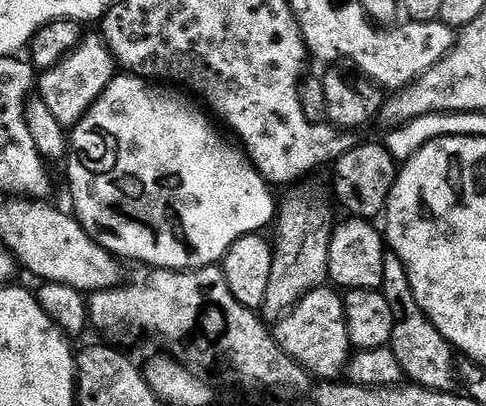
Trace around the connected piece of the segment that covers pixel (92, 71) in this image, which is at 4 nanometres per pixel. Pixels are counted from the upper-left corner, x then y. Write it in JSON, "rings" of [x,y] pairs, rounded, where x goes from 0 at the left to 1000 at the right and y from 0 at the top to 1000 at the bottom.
{"rings":[[[179,84],[169,108],[140,143],[107,170],[84,177],[74,195],[74,224],[91,259],[126,313],[148,318],[185,276],[185,264],[239,192],[239,158],[226,113],[208,84]]]}

